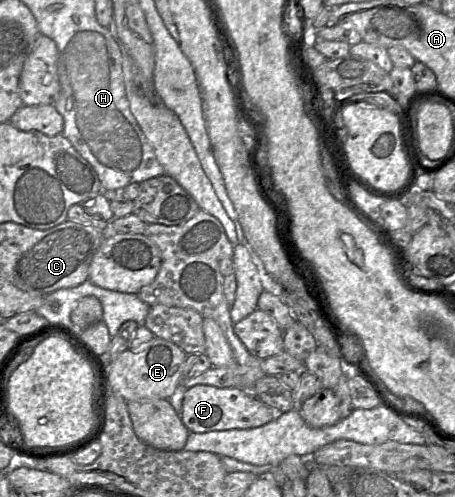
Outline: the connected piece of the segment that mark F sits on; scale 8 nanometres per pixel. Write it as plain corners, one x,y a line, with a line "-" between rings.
195,385
185,392
181,421
191,433
207,433
231,429
251,429
271,422
277,413
255,397
251,391
241,388
217,388
211,385

